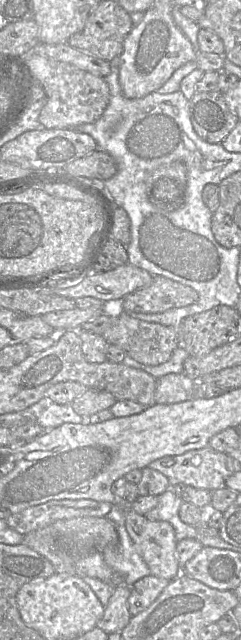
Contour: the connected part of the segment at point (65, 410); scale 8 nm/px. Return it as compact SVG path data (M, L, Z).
M41 398L28 408L28 413L36 418L43 432L54 429L64 423L89 424L89 416L74 412L70 404L57 404L50 399Z

